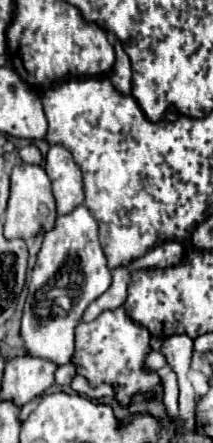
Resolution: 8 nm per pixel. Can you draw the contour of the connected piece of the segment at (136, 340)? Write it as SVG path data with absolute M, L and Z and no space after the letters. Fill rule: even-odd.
M124 307L116 311L104 311L90 323L78 323L76 327L76 353L72 363L76 365L78 375L84 375L90 385L110 383L116 387L116 399L124 405L130 403L130 397L136 391L152 391L160 377L144 369L144 357L150 353L150 333L136 325L124 311Z

